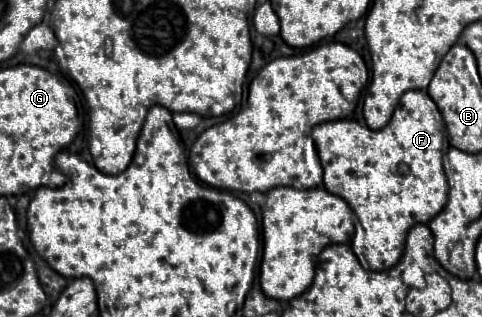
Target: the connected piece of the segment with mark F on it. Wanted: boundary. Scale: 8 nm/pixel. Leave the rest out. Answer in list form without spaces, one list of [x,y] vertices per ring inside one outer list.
[[[427,90],[405,92],[389,124],[381,130],[371,130],[355,120],[323,122],[313,128],[311,138],[315,140],[315,148],[325,170],[325,188],[347,200],[347,204],[353,208],[356,220],[351,248],[353,252],[354,248],[362,248],[370,270],[393,268],[403,254],[409,228],[415,224],[429,224],[447,204],[449,186],[443,172],[445,128],[441,112],[429,98]]]

